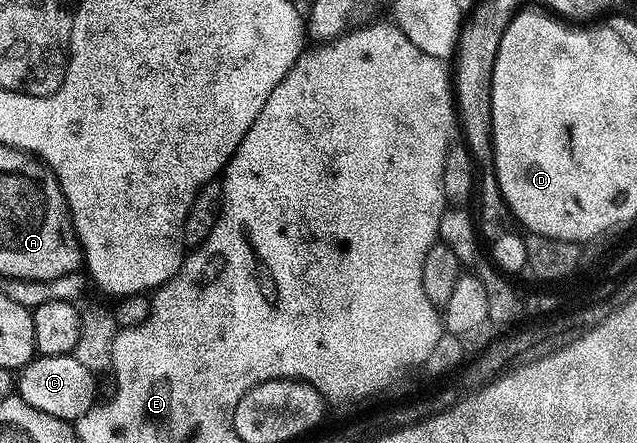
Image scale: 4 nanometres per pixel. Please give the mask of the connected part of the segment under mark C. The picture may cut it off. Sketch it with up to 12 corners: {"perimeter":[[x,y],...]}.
{"perimeter":[[37,355],[18,376],[30,408],[75,422],[97,403],[94,373]]}

